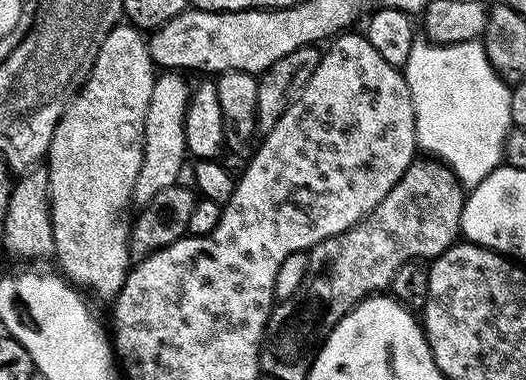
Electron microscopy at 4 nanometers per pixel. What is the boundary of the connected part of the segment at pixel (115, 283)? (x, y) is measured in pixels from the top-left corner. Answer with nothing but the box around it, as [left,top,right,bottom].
[45,23,157,299]

